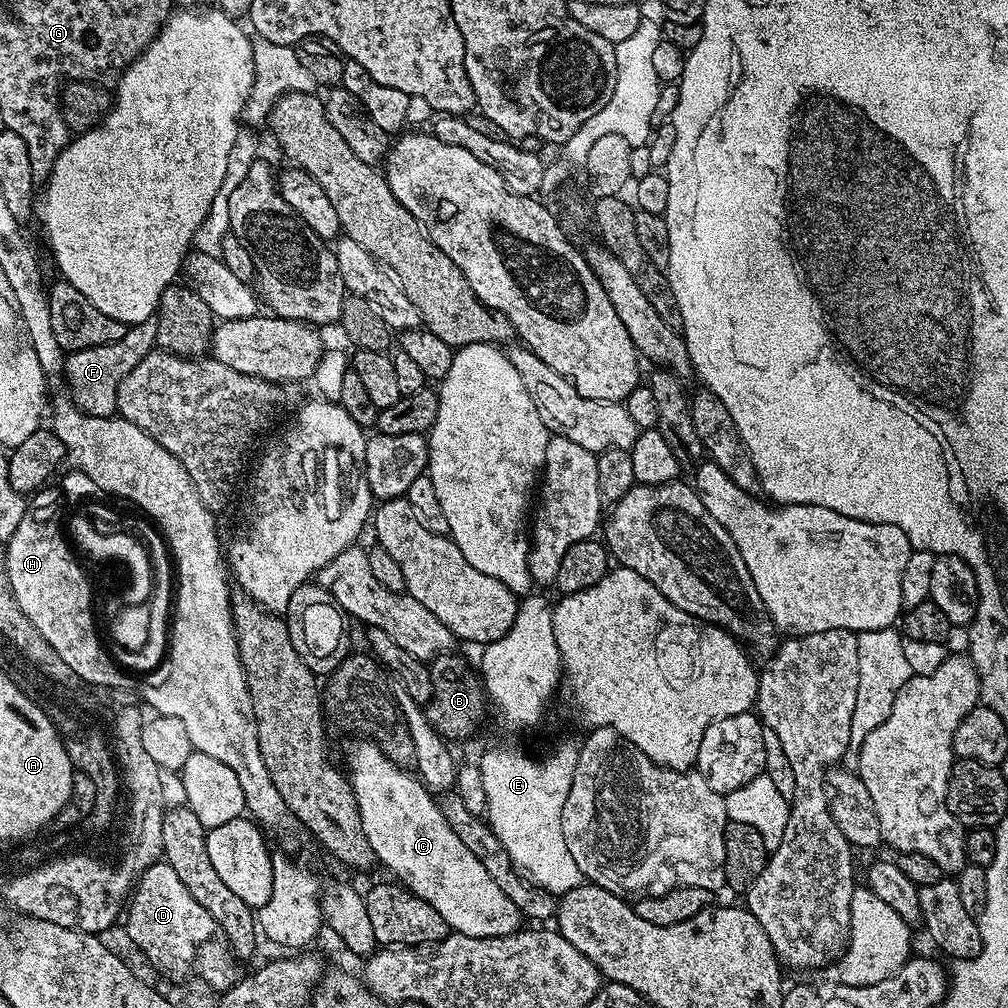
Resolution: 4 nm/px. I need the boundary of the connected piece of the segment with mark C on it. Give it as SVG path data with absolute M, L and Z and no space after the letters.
M356 738L348 748L347 775L352 782L354 798L358 802L358 814L362 818L366 840L370 842L373 857L380 860L393 872L395 879L418 898L430 902L438 914L447 922L453 933L470 938L498 938L512 936L521 931L522 915L501 887L490 878L489 871L475 857L473 851L454 834L443 817L437 797L409 769L400 768L386 758L373 740Z

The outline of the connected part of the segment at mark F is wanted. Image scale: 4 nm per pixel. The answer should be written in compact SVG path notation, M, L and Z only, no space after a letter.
M155 319L147 320L141 324L133 324L125 331L124 336L118 342L106 346L94 346L86 350L67 353L64 362L63 379L68 379L70 399L81 412L91 416L115 417L118 409L118 386L146 354L150 354L156 348L156 335L158 326Z

